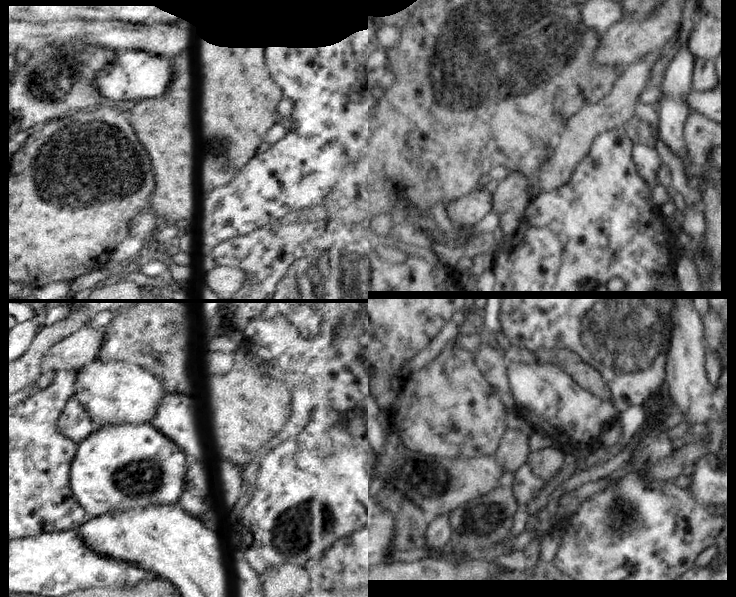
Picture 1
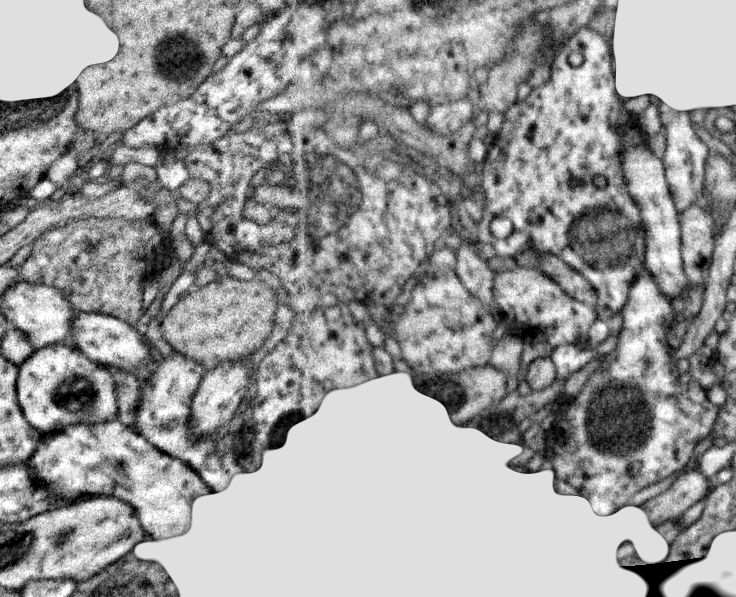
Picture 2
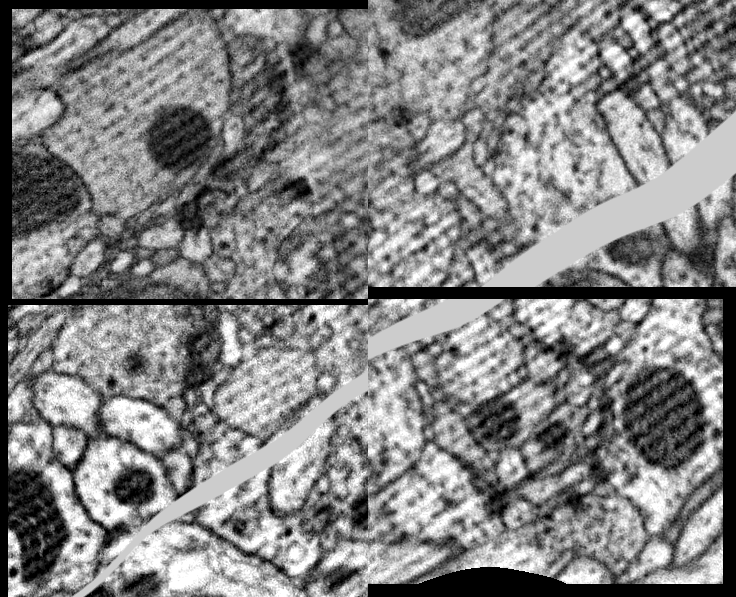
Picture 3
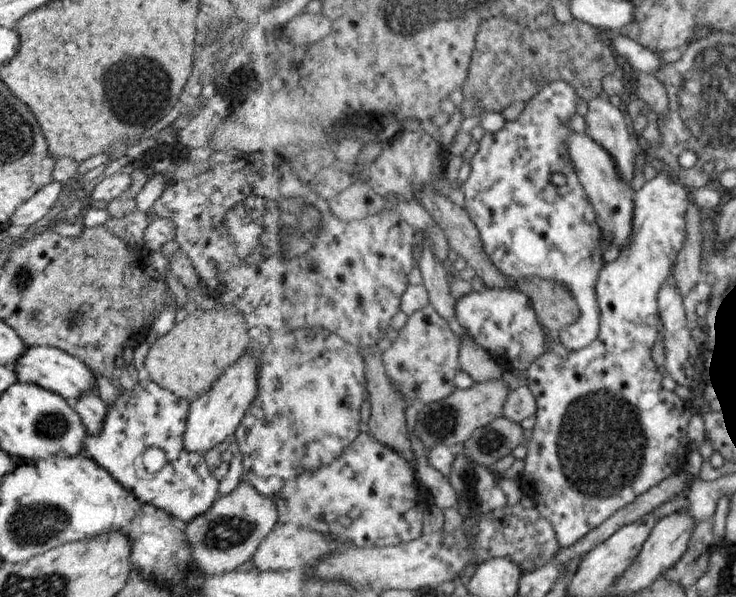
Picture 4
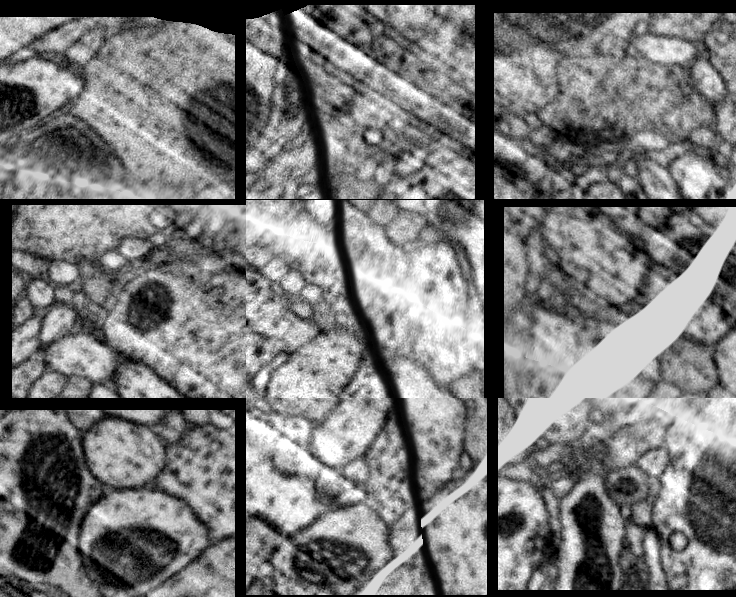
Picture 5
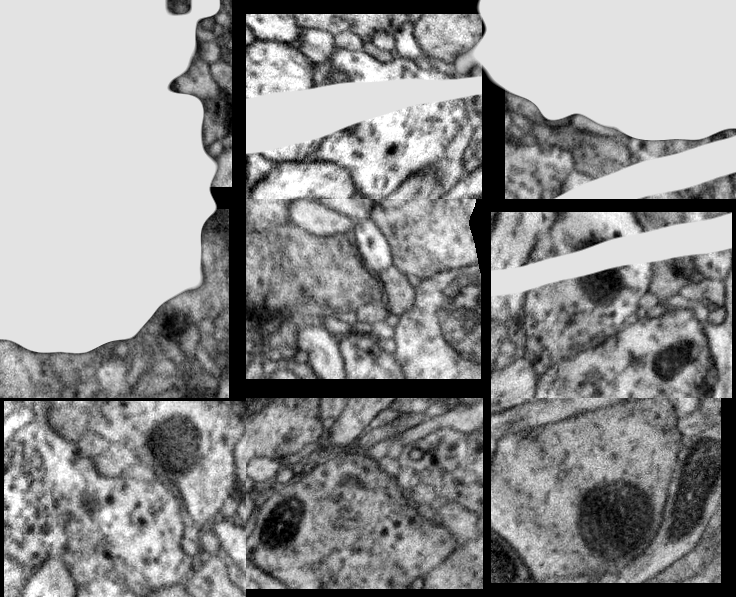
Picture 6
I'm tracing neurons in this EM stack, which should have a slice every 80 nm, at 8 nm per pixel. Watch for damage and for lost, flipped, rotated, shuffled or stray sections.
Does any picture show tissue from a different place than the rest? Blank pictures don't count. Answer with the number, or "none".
none

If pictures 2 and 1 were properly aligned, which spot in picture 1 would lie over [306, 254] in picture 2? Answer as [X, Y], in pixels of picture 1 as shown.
[328, 350]

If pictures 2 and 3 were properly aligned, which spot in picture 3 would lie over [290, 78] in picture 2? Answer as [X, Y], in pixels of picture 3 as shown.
[296, 139]

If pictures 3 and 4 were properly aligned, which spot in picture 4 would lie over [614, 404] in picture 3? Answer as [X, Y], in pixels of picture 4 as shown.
[550, 426]

